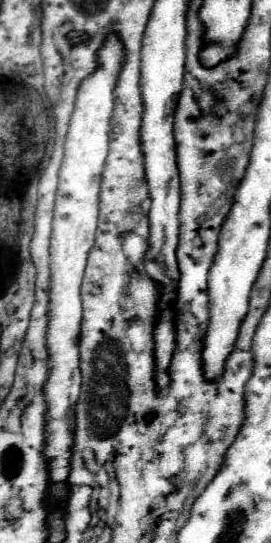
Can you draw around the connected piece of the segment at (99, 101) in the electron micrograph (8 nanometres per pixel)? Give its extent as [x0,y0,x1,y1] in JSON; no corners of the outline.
[45,31,125,501]

